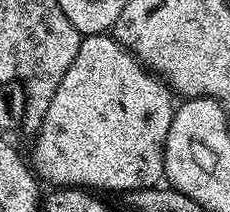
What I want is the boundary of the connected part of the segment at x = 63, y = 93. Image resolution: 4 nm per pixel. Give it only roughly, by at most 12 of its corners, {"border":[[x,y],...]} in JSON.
{"border":[[83,36],[34,136],[52,187],[164,179],[168,84]]}

